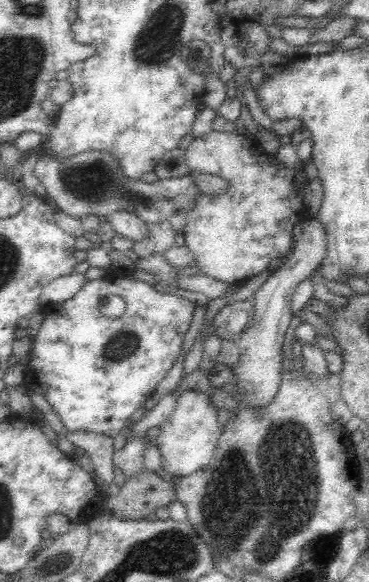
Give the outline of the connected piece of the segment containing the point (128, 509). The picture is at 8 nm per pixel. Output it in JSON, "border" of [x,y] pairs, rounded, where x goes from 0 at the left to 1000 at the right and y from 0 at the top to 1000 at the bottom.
{"border":[[[393,806],[374,814],[374,820],[344,823],[322,840],[317,852],[285,852],[276,869],[279,873],[301,873],[306,883],[325,893],[393,893],[412,888],[425,873],[453,869],[474,857],[469,833],[439,820],[431,820],[425,813]]]}

